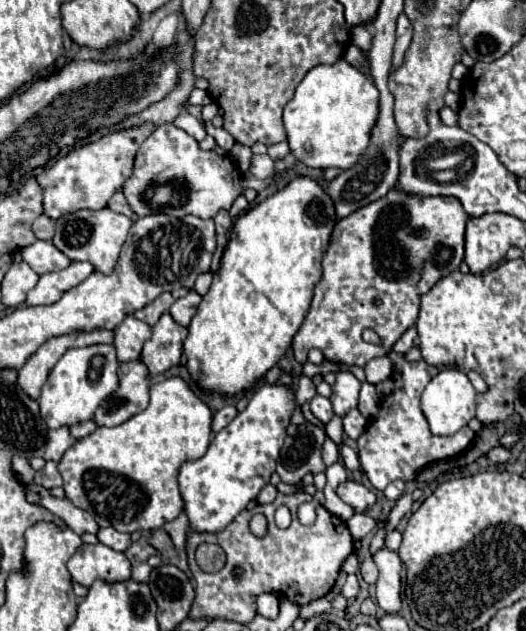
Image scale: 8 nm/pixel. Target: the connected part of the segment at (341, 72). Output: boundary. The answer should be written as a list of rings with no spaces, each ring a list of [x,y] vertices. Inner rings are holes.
[[[344,59],[334,65],[312,67],[296,95],[284,107],[284,125],[292,155],[308,167],[350,169],[364,155],[370,131],[378,117],[378,89]]]

